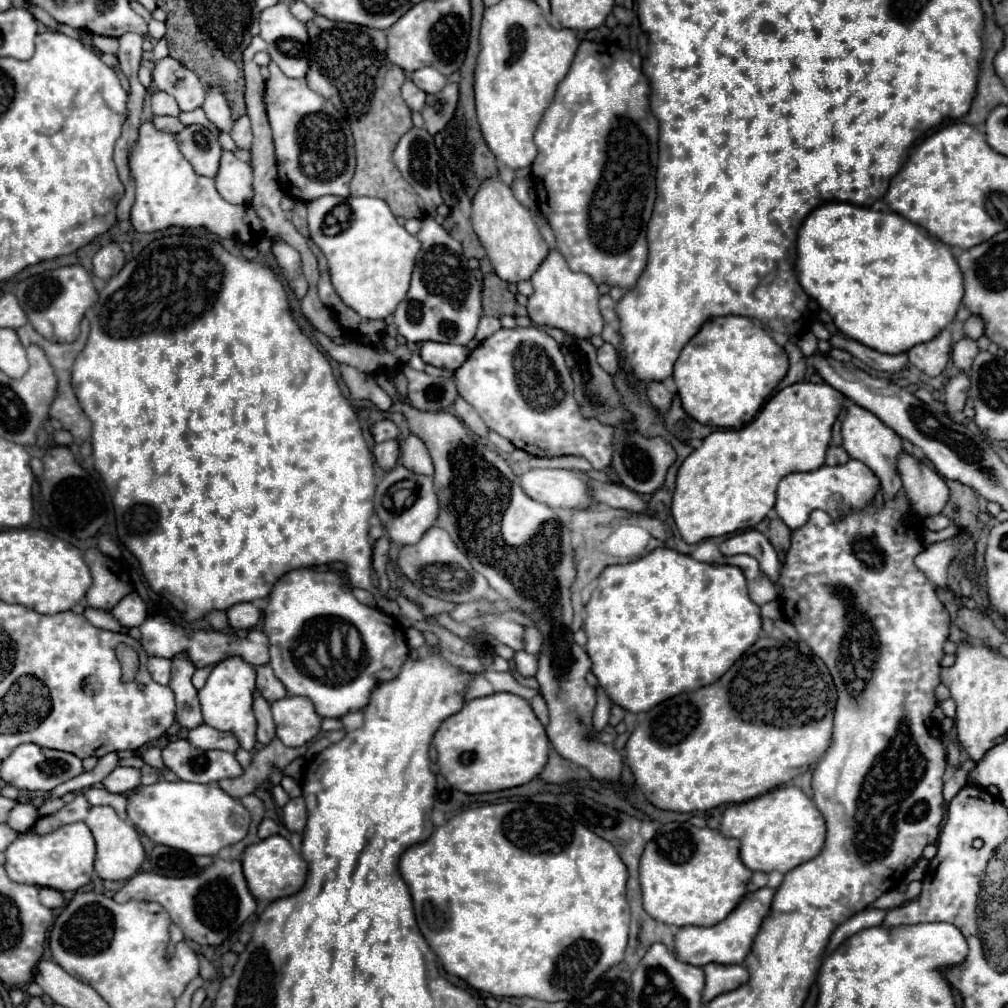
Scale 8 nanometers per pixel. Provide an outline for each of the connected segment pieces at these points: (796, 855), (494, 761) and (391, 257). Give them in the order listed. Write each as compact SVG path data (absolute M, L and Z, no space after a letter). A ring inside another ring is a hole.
M788 785L728 807L720 823L720 833L740 841L740 859L750 871L788 873L820 853L826 837L826 823L814 801L798 787Z
M494 693L488 697L468 701L462 707L462 711L454 713L438 727L432 743L438 753L440 773L454 789L462 793L490 793L530 783L544 769L550 751L546 731L542 723L536 719L532 707L528 705L526 699L520 699L518 695L512 693Z
M324 195L308 203L308 227L312 241L328 259L330 277L340 299L354 309L360 317L366 319L386 319L394 313L396 305L406 297L410 287L410 275L414 269L416 255L420 251L420 241L416 235L410 235L402 225L398 225L390 207L376 197L336 197Z

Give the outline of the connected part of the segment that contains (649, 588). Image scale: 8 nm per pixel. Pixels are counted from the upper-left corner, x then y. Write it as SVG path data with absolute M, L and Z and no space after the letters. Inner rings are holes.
M660 547L654 549L652 553L648 553L646 557L626 563L626 565L612 565L606 567L596 583L596 589L592 591L592 597L586 605L586 621L584 621L584 631L588 637L586 643L586 653L592 661L592 673L598 679L598 685L606 691L606 695L612 699L612 703L620 705L626 711L632 713L640 713L640 711L648 711L652 707L656 707L656 703L662 703L664 699L676 697L680 693L686 691L696 691L708 683L714 683L716 679L720 679L720 675L724 675L724 671L728 671L728 667L732 667L732 663L736 663L736 659L740 659L740 655L758 639L762 629L760 623L760 607L748 597L748 587L746 587L746 579L742 569L732 567L732 565L710 565L710 563L702 563L692 559L690 555L682 555L674 549L668 547Z

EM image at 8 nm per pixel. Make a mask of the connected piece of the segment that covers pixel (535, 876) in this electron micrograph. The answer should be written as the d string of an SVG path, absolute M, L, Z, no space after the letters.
M503 801L470 807L452 817L442 827L438 827L426 843L409 849L415 850L406 850L402 855L400 875L412 893L412 901L416 897L414 913L420 931L432 947L432 951L442 961L444 969L450 975L464 979L470 987L490 993L494 997L532 997L540 1001L568 1001L582 989L596 983L596 979L600 979L608 969L612 969L624 959L630 925L630 907L626 901L628 869L618 857L612 843L600 839L596 833L586 829L582 823L570 819L568 815L554 813L554 805L538 805L532 801Z

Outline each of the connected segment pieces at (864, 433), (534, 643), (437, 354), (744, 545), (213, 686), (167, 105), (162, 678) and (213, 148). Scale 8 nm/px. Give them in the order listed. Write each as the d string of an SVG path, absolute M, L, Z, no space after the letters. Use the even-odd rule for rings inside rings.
M850 403L848 413L844 415L844 421L842 421L842 437L844 437L842 447L848 451L848 455L852 459L858 459L858 461L866 463L880 477L883 497L886 501L894 499L896 495L903 492L902 481L896 475L896 467L898 467L900 453L904 453L904 447L902 447L902 439L888 425L884 425L868 409L864 409L856 403Z
M526 627L524 631L524 651L536 655L540 651L540 633L534 627Z
M426 341L422 343L420 357L424 363L456 371L466 359L468 359L468 349L460 345L448 345L448 343L436 343L436 341Z
M748 529L742 533L736 533L728 539L724 539L720 543L720 553L722 555L738 555L738 553L746 553L752 555L758 563L760 563L760 571L772 581L778 583L780 577L780 563L776 557L774 547L770 545L770 541L756 529Z
M240 655L226 657L224 661L216 663L204 689L198 691L204 723L218 729L218 731L230 731L238 737L240 747L246 751L252 751L256 745L256 717L252 713L256 693L256 667L246 663Z
M156 91L152 95L152 109L154 109L154 115L178 115L180 113L180 107L176 105L176 101L164 93L164 91Z
M150 657L148 659L148 671L152 675L152 679L160 685L168 685L170 679L170 659L162 659L162 657Z
M190 125L184 127L176 135L178 147L186 161L192 165L192 169L198 175L214 179L218 169L220 169L220 157L222 157L222 147L216 139L216 135L200 125Z

